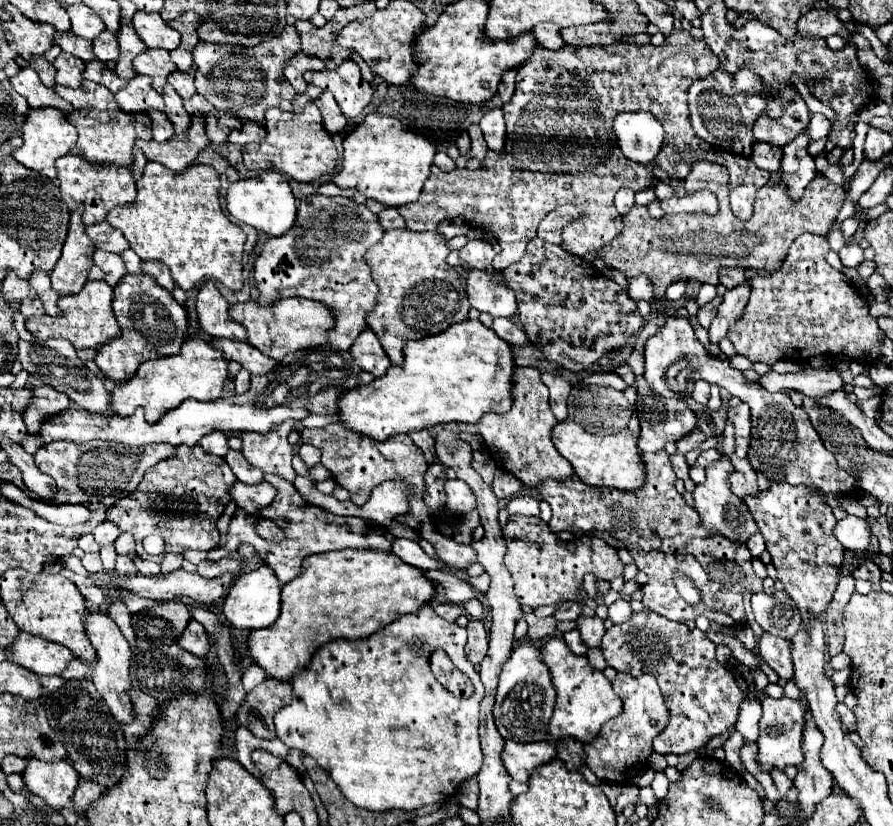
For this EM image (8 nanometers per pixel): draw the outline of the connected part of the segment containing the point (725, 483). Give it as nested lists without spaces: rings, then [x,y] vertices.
[[[721,457],[713,463],[707,463],[705,471],[707,471],[707,479],[703,485],[697,485],[693,489],[693,501],[695,501],[695,509],[697,513],[703,517],[703,525],[705,529],[711,529],[711,531],[717,531],[717,533],[723,533],[725,537],[731,537],[733,541],[739,541],[739,543],[745,543],[749,535],[757,533],[757,525],[747,509],[747,505],[735,497],[731,493],[731,487],[729,487],[729,473],[733,471],[733,463],[729,457]]]

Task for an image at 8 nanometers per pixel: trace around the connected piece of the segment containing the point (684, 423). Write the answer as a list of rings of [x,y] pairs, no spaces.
[[[639,371],[639,375],[635,375],[635,389],[637,389],[637,417],[639,417],[639,427],[641,427],[641,435],[637,441],[637,447],[641,451],[659,451],[665,447],[667,441],[679,441],[683,435],[687,435],[695,425],[697,419],[693,415],[693,411],[687,407],[687,403],[683,399],[665,399],[659,397],[653,389],[647,387],[645,379],[643,379],[643,371]]]

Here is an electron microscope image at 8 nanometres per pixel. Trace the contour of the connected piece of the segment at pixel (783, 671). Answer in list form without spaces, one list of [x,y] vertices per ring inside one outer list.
[[[763,633],[757,651],[761,659],[783,679],[791,681],[793,679],[793,665],[791,665],[791,643],[785,641],[783,637],[773,637],[771,633]]]

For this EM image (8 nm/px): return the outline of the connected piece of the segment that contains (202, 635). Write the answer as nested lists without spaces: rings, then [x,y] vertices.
[[[191,619],[187,623],[187,629],[183,631],[183,635],[177,639],[181,649],[187,649],[189,653],[193,653],[195,657],[205,657],[209,651],[209,639],[207,633],[203,629],[203,625],[195,619]]]

